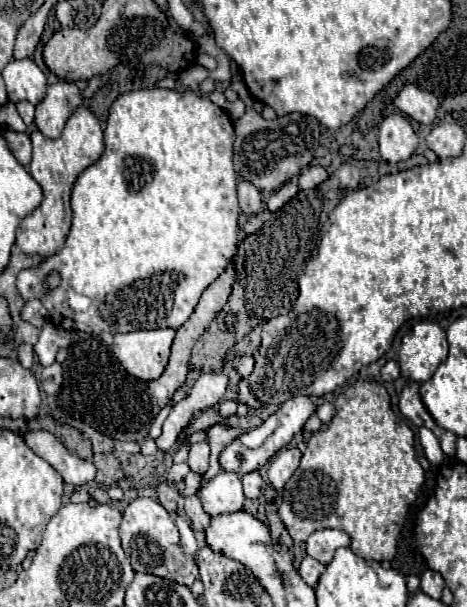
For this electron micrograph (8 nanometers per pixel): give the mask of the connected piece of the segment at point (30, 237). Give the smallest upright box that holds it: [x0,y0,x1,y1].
[16,105,104,259]

